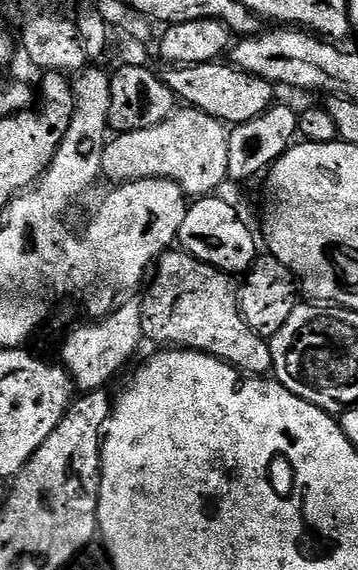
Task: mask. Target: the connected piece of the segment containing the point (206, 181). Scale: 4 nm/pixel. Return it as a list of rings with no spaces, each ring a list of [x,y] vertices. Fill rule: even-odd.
[[[178,108],[175,109],[173,114],[167,114],[161,122],[152,124],[151,126],[140,128],[139,130],[124,130],[113,135],[114,139],[107,144],[106,147],[101,147],[100,150],[100,170],[107,174],[110,178],[118,178],[114,180],[133,180],[135,178],[145,178],[151,172],[158,172],[161,166],[186,166],[186,182],[184,181],[184,186],[187,191],[199,190],[197,193],[202,196],[210,196],[215,193],[214,190],[222,181],[227,181],[228,178],[228,140],[230,139],[228,133],[227,123],[221,122],[218,118],[213,118],[212,116],[205,114],[203,110],[196,110],[193,108]]]

